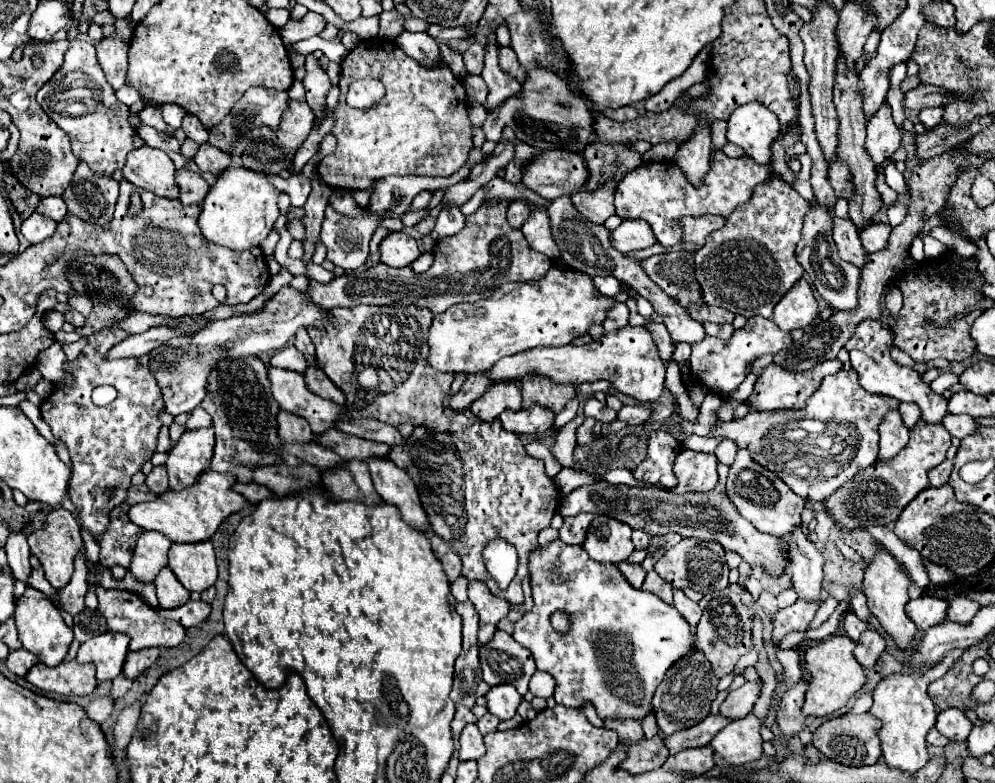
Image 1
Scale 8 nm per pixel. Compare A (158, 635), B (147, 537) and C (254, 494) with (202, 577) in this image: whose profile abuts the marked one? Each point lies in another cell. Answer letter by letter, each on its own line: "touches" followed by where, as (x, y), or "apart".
A: apart
B: touches (167, 553)
C: apart

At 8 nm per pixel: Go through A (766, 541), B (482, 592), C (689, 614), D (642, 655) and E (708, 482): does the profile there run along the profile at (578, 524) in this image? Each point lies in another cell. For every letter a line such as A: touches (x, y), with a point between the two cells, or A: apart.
A: touches (580, 512)
B: apart
C: apart
D: touches (568, 544)
E: apart

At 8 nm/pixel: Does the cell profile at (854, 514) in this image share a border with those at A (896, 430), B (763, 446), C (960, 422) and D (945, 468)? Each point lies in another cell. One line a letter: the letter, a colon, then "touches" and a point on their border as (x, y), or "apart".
A: touches (898, 452)
B: touches (849, 480)
C: touches (945, 429)
D: touches (932, 468)

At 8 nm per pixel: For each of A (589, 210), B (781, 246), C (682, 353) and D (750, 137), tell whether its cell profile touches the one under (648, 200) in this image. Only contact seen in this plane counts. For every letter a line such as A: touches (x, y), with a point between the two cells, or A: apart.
A: touches (613, 200)
B: touches (750, 195)
C: apart
D: touches (755, 160)

